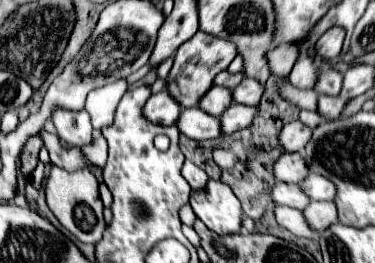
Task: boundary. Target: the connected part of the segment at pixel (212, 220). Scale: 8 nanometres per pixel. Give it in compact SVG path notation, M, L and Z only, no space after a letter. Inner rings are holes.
M209 180L205 188L191 190L189 200L195 216L215 234L235 234L241 228L241 202L223 182Z

